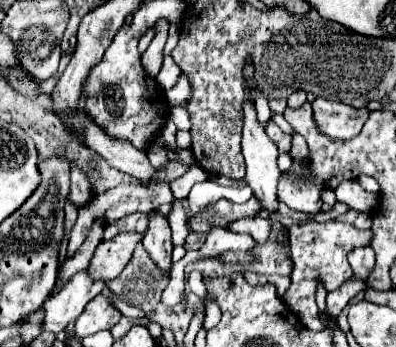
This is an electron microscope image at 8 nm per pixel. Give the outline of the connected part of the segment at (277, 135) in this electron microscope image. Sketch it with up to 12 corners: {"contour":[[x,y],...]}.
{"contour":[[273,121],[265,127],[279,151],[291,149],[291,135],[283,133]]}

